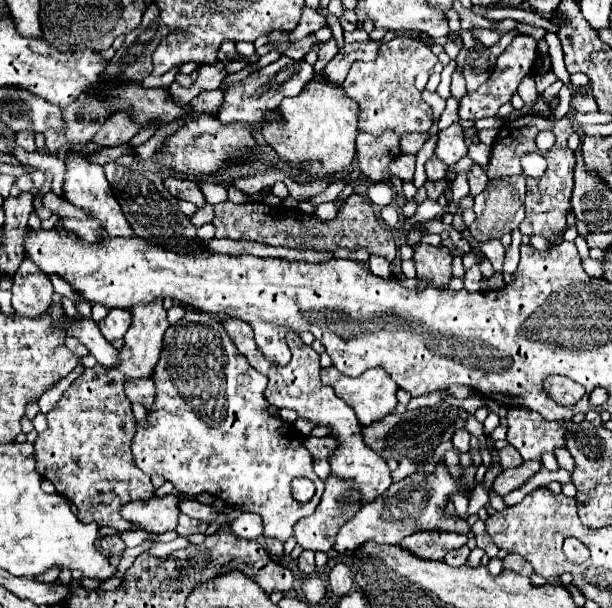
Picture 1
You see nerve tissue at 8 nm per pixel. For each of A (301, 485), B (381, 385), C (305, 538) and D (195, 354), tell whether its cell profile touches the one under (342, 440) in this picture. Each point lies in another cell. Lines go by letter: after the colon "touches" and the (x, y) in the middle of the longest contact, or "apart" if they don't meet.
A: apart
B: touches (340, 398)
C: touches (350, 486)
D: touches (247, 361)

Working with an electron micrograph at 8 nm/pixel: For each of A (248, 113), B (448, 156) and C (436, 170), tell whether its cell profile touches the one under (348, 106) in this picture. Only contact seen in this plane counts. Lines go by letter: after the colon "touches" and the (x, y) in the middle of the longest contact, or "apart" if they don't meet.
A: touches (298, 93)
B: apart
C: apart

